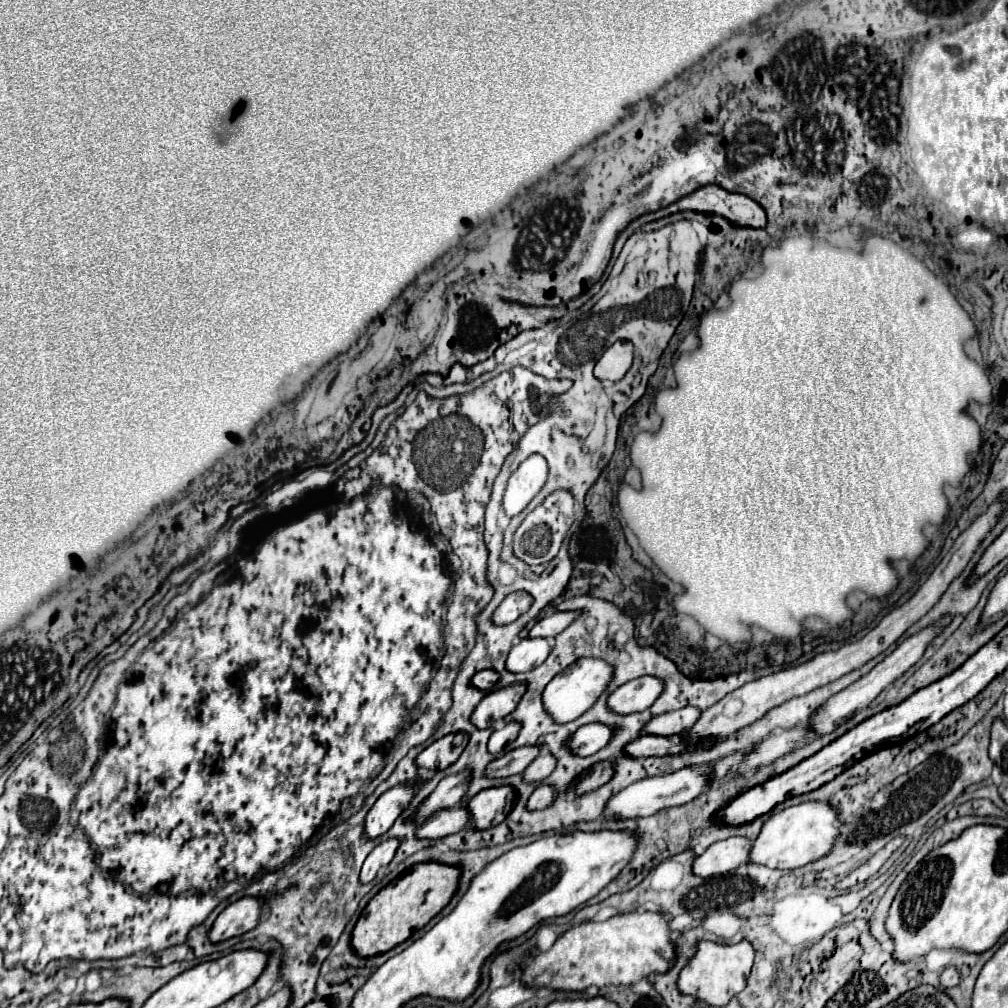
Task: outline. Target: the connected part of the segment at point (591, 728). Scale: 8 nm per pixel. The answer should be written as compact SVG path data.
M590 723L590 725L584 725L580 727L568 741L570 749L580 755L580 757L586 757L586 755L594 755L598 753L602 747L608 745L608 741L614 737L616 729L612 729L610 725L600 725L600 723Z

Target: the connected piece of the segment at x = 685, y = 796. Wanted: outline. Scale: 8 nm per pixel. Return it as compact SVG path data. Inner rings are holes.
M712 761L702 763L702 765L686 765L674 773L664 773L664 775L640 779L636 783L628 785L626 789L622 789L620 793L616 793L608 803L608 811L614 813L614 817L636 819L636 817L646 817L646 815L658 813L660 809L670 809L670 807L694 801L712 785L712 765L714 765Z

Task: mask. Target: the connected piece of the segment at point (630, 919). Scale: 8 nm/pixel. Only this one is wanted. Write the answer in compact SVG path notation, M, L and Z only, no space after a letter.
M634 911L616 915L608 921L584 921L562 933L550 951L534 949L526 957L522 981L534 987L534 977L550 973L548 989L582 991L590 985L636 985L650 973L664 973L674 963L674 943L670 941L668 921L660 913Z

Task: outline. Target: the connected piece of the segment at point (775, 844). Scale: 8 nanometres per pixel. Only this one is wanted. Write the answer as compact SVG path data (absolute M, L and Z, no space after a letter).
M800 803L794 807L786 807L784 811L778 811L770 815L768 821L764 821L760 835L754 839L748 861L756 865L766 865L772 869L796 869L810 861L816 861L824 857L838 835L838 819L836 811L826 803Z

